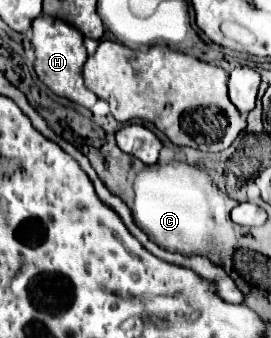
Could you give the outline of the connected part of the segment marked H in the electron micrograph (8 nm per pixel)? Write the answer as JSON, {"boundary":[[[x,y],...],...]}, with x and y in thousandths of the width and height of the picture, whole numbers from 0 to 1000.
{"boundary":[[[140,47],[118,71],[118,136],[133,148],[133,183],[125,207],[140,231],[214,284],[236,284],[310,320],[339,320],[362,302],[362,284],[332,272],[303,237],[303,195],[317,183],[317,136],[310,107],[280,83],[266,83],[251,65],[192,53],[192,47]]]}

